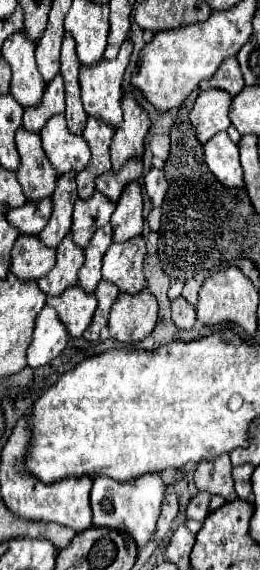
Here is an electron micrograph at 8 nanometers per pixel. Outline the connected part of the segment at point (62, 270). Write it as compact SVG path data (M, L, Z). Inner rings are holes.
M66 234L66 240L62 240L62 244L58 244L56 250L58 250L58 256L56 256L54 268L50 270L50 274L38 280L40 290L54 296L58 296L68 286L74 286L78 282L78 270L84 262L84 252L74 244L70 234Z

